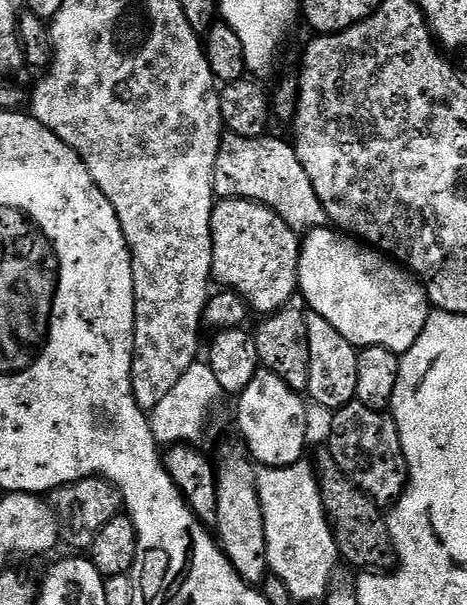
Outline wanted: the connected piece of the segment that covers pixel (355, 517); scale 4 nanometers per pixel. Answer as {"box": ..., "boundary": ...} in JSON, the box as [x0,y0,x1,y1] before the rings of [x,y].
{"box":[317,452,397,572],"boundary":[[[323,452],[319,458],[319,466],[317,462],[317,470],[319,494],[323,498],[323,510],[327,514],[331,535],[335,538],[335,546],[339,550],[339,558],[347,561],[348,563],[344,563],[348,567],[359,572],[390,571],[397,562],[395,546],[391,543],[387,520],[380,507],[370,496],[351,483],[330,453]]]}

